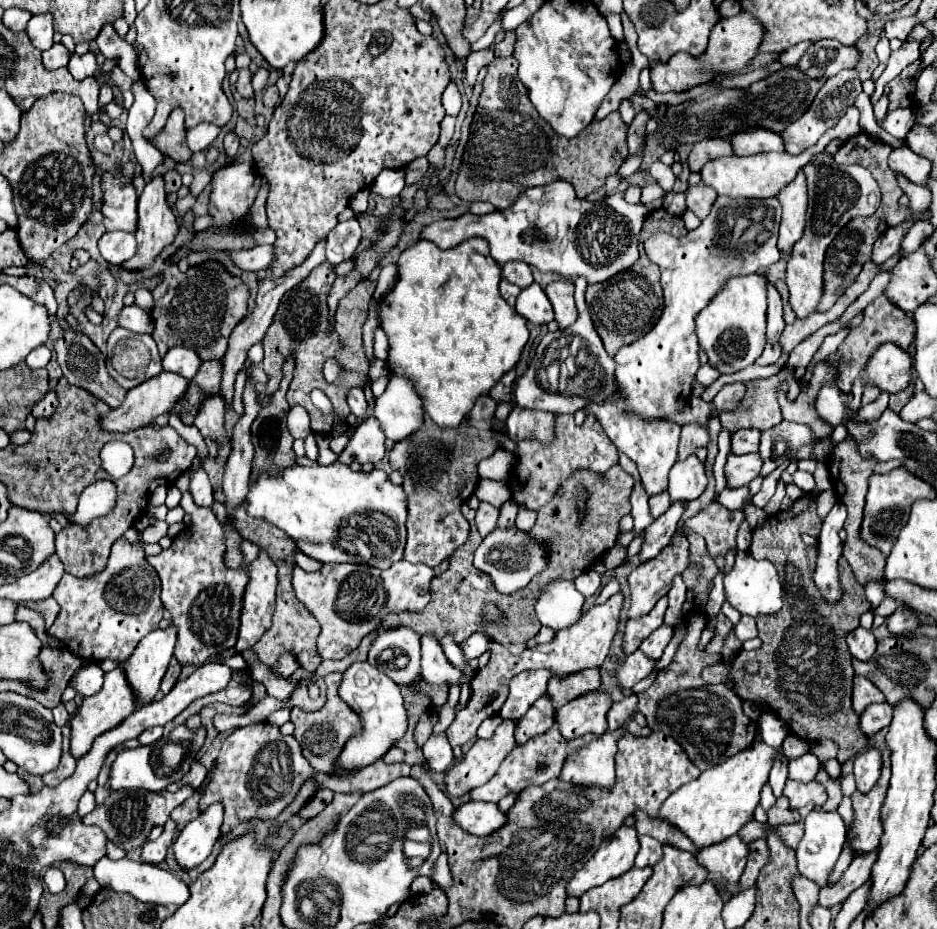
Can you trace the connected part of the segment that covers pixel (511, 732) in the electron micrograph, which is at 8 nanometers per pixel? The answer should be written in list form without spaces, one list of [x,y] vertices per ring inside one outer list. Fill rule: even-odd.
[[[503,721],[495,729],[493,737],[477,739],[473,743],[463,761],[447,771],[445,781],[449,795],[461,797],[467,791],[487,783],[499,771],[501,761],[515,747],[515,725],[519,725],[519,721]]]

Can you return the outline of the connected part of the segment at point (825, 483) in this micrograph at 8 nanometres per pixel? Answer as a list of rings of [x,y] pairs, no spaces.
[[[817,462],[816,470],[813,473],[813,477],[816,483],[816,486],[821,489],[821,491],[825,491],[827,489],[833,488],[833,481],[830,477],[830,474],[827,473],[829,472],[829,469],[827,465],[822,465],[826,464],[824,462]]]

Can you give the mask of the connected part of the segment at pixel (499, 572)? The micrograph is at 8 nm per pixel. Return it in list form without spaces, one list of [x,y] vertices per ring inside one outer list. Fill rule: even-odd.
[[[495,529],[495,533],[489,533],[489,535],[483,539],[483,543],[477,547],[473,565],[475,565],[479,571],[487,573],[487,575],[491,577],[493,585],[495,585],[501,593],[513,593],[513,591],[517,591],[517,589],[523,589],[523,587],[547,565],[545,561],[547,561],[547,559],[545,559],[545,555],[543,555],[541,545],[535,543],[535,541],[531,541],[525,531],[519,531],[519,529]],[[493,549],[509,549],[509,551],[515,551],[515,553],[517,553],[517,555],[513,557],[515,561],[493,563],[493,561],[489,559],[489,555],[491,555]]]

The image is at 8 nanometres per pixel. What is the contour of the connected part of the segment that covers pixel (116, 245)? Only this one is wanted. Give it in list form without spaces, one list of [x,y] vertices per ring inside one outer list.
[[[123,231],[103,233],[99,239],[99,251],[109,265],[121,265],[135,255],[135,235]]]

